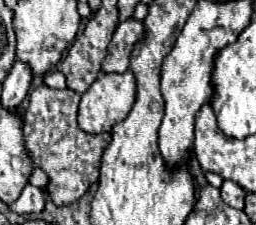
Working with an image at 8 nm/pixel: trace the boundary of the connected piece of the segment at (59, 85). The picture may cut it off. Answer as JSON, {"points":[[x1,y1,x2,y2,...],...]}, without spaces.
{"points":[[55,69,53,73,49,73,49,75,45,77,45,85,55,87,55,89,65,89,65,87,67,87,67,85,65,85,65,77,63,77,63,73,61,73,59,69]]}

